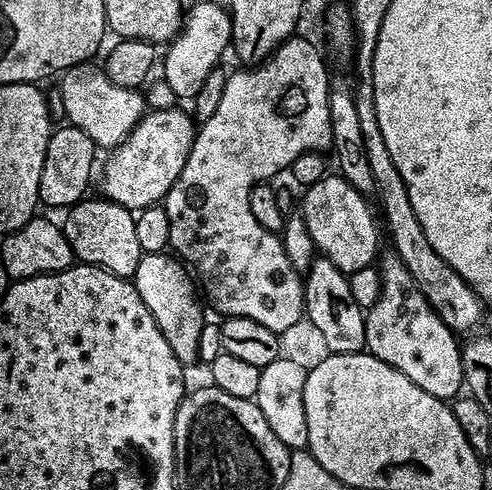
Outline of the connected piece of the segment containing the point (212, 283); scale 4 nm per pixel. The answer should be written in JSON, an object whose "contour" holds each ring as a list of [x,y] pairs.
{"contour":[[[293,35],[285,40],[284,43],[278,45],[263,64],[249,67],[247,70],[240,70],[244,72],[231,73],[228,76],[226,86],[222,90],[222,102],[218,102],[218,110],[214,110],[214,114],[210,114],[210,118],[206,118],[199,125],[190,150],[190,158],[186,158],[186,166],[182,166],[182,174],[178,178],[178,182],[174,182],[174,186],[170,186],[167,196],[162,201],[162,206],[170,218],[171,251],[198,277],[199,287],[202,289],[207,303],[209,305],[212,303],[221,312],[221,317],[254,318],[254,322],[260,323],[261,326],[266,326],[266,330],[277,334],[288,330],[296,322],[303,319],[303,277],[287,258],[283,239],[277,233],[270,232],[265,227],[262,227],[254,214],[250,213],[250,194],[256,185],[271,181],[273,179],[271,176],[278,175],[283,168],[284,171],[291,169],[294,158],[298,158],[300,154],[318,152],[327,149],[331,145],[331,112],[328,105],[330,75],[328,76],[328,68],[324,65],[324,60],[320,57],[319,51],[321,49],[317,45]]]}

